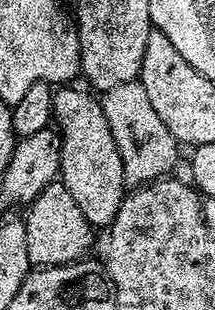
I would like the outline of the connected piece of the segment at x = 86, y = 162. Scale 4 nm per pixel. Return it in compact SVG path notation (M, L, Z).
M61 85L53 92L53 119L61 136L62 155L59 181L71 193L79 213L87 217L90 227L108 228L119 205L127 194L127 184L123 173L123 157L111 137L111 125L103 113L100 102L88 95L90 92L76 91L76 86Z

